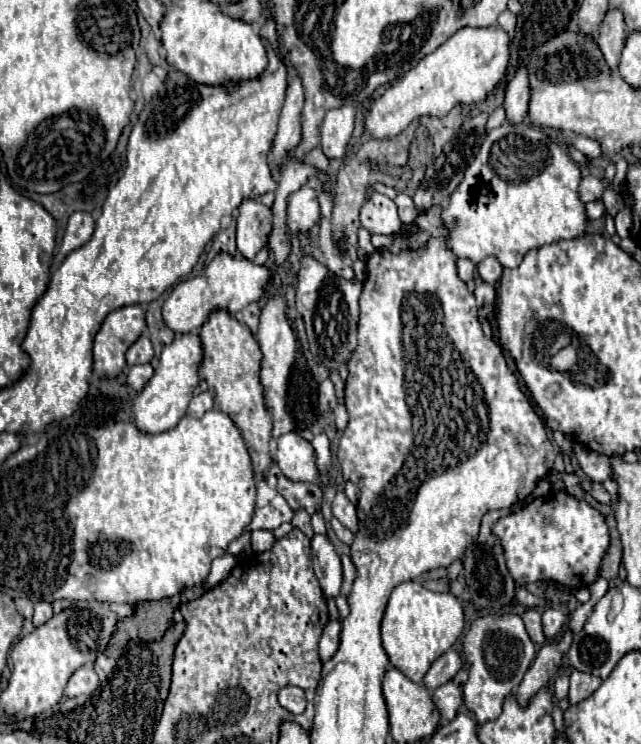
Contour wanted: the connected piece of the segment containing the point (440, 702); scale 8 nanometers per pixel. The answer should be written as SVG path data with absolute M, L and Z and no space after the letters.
M447 682L447 684L439 686L437 690L433 690L433 702L443 716L443 722L451 722L457 716L459 706L463 702L461 688L453 682Z

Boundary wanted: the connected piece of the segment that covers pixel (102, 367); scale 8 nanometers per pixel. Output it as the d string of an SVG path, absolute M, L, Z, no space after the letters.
M139 304L111 312L95 336L93 360L101 376L117 376L125 368L125 352L147 330L145 310Z

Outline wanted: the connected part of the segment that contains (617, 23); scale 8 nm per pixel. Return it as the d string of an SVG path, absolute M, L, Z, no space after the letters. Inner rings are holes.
M609 10L605 14L605 20L601 24L601 36L597 40L603 58L609 66L609 70L617 72L617 62L621 58L621 50L625 48L625 22L623 22L623 14L619 10Z

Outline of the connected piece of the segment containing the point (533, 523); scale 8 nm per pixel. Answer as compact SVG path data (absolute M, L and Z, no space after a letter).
M551 490L523 510L499 518L493 532L503 544L507 568L517 584L553 580L569 590L589 588L599 578L601 562L609 548L605 516L585 500L569 496L565 490Z

